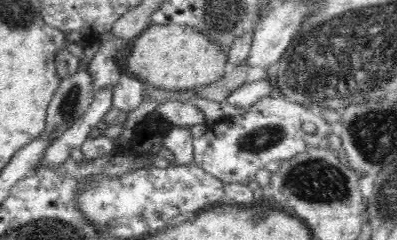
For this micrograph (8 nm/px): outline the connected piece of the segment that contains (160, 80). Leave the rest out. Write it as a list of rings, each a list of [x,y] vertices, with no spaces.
[[[165,22],[163,25],[147,27],[135,38],[124,71],[159,88],[184,90],[209,85],[221,79],[226,72],[227,59],[229,53],[223,50],[223,44],[209,38],[191,24]]]

